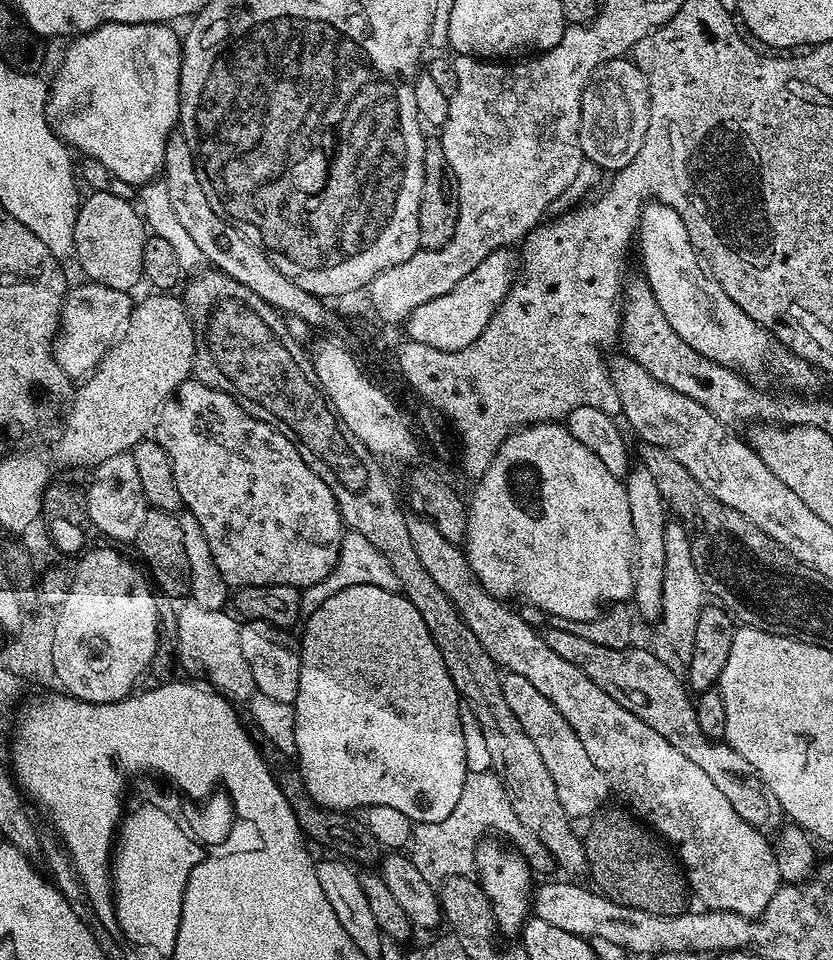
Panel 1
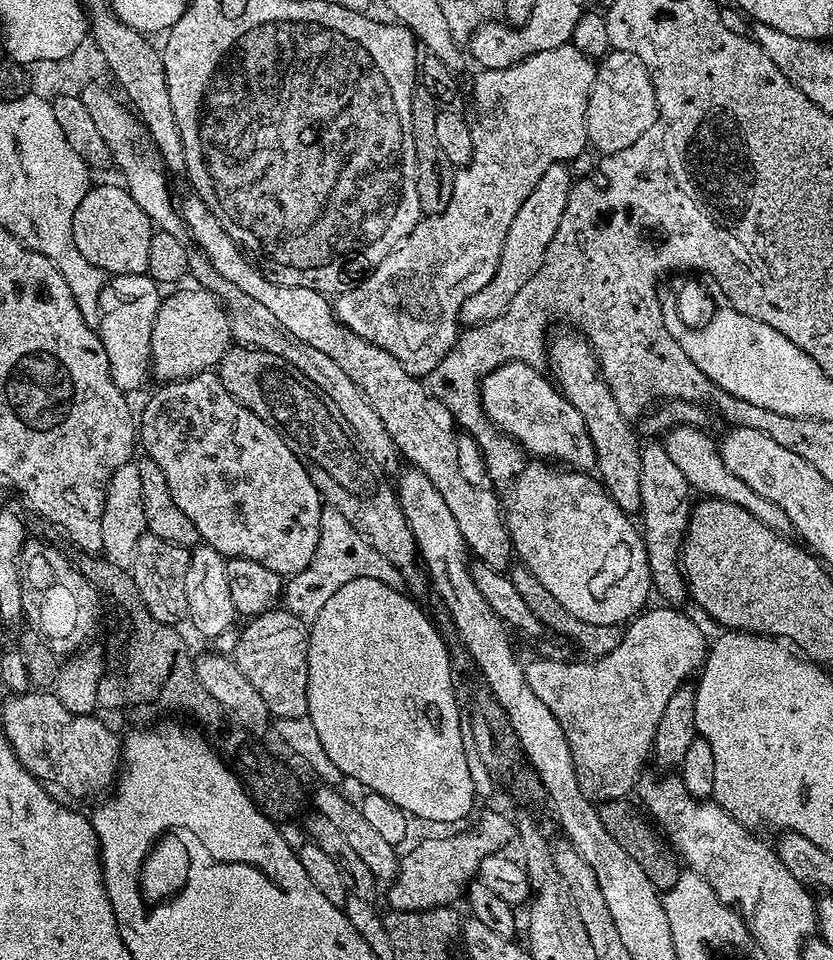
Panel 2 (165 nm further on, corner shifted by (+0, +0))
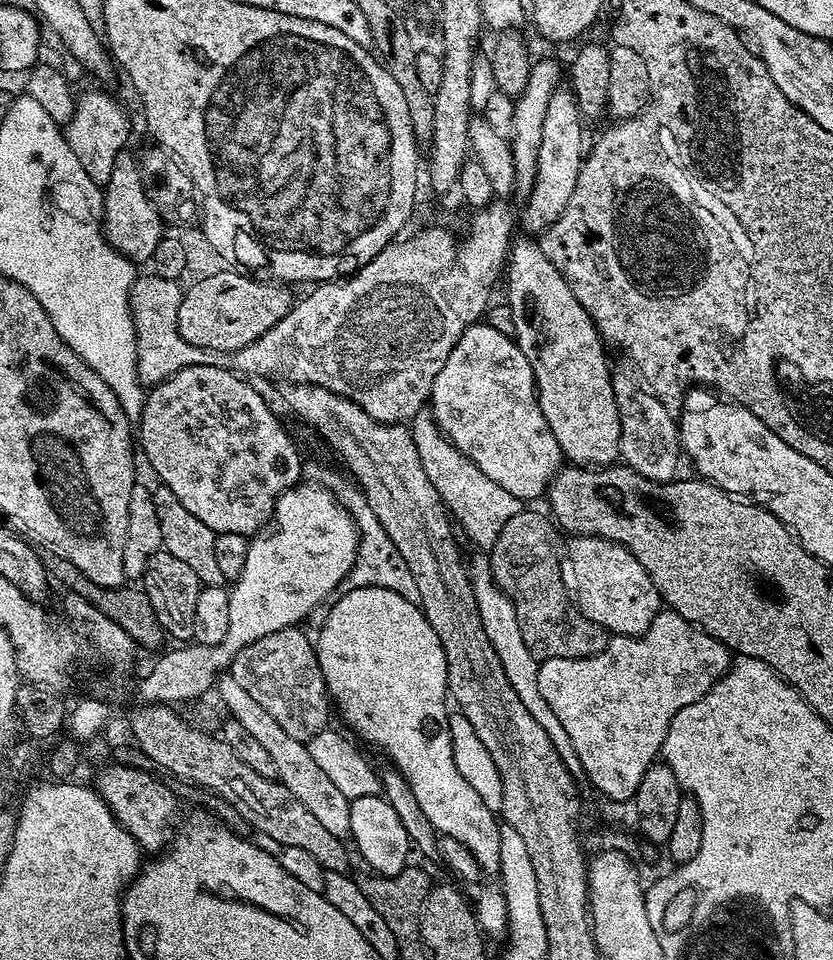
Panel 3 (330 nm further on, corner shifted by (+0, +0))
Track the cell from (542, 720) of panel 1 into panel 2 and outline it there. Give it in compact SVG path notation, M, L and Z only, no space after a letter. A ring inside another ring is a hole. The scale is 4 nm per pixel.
M659 606L660 608L649 607L640 613L624 628L624 637L622 642L618 642L618 650L610 650L610 654L599 658L589 659L589 664L567 664L564 660L532 660L524 664L524 673L526 682L530 684L530 690L546 704L550 714L558 718L562 730L566 734L566 742L570 746L570 758L574 762L574 770L578 776L578 786L582 786L582 794L586 794L593 802L603 802L606 800L623 800L629 795L628 791L637 787L641 779L640 770L644 766L644 758L648 758L652 751L652 739L658 730L658 722L662 718L662 710L670 703L670 698L674 698L674 690L685 687L687 676L695 677L700 669L704 667L704 658L706 655L706 640L700 633L700 628L687 616L672 606Z

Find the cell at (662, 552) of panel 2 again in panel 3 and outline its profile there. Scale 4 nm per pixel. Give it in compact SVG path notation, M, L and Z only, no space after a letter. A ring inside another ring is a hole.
M617 371L612 378L612 385L616 391L618 402L618 418L622 426L620 435L620 460L629 468L633 468L642 478L650 478L654 482L666 482L677 479L682 461L682 449L680 446L680 430L675 415L654 395L647 387L642 386L641 381L635 375L627 376L624 372Z

